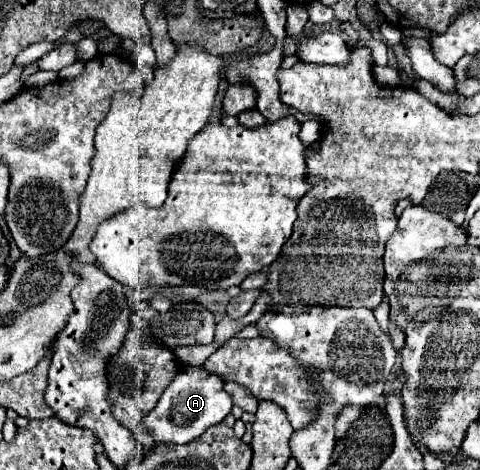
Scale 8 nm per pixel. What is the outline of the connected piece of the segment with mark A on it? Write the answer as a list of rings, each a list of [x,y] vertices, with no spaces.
[[[185,367],[177,373],[171,385],[167,385],[159,403],[143,417],[141,425],[149,431],[153,447],[183,445],[201,437],[213,423],[221,423],[225,415],[229,415],[231,407],[231,397],[225,393],[223,381],[219,377],[213,373],[203,373],[199,367]]]

